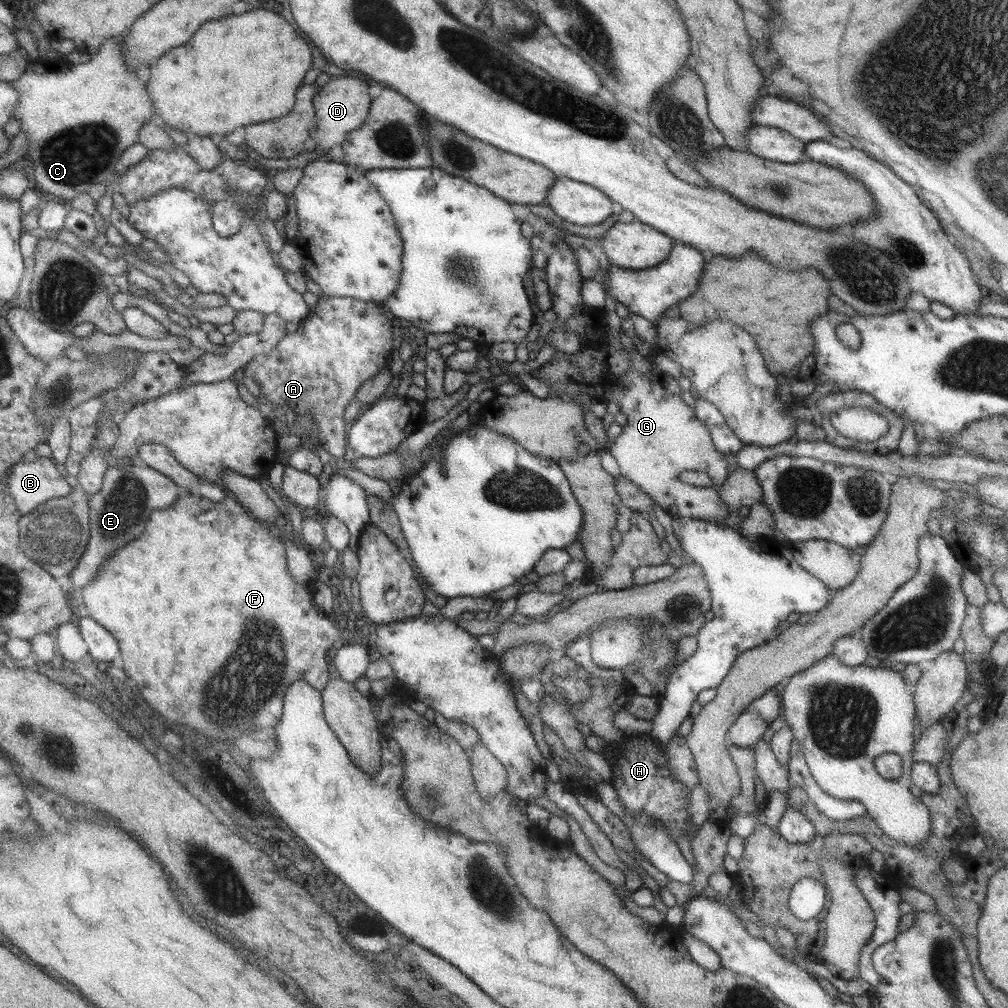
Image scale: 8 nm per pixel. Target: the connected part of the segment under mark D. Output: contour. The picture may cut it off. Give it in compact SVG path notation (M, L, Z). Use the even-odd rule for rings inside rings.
M331 77L319 92L312 98L315 113L315 130L311 130L312 148L319 156L326 156L327 152L334 146L340 145L345 141L347 133L359 128L367 118L372 103L369 94L367 94L369 84L367 79L360 80L356 77Z

